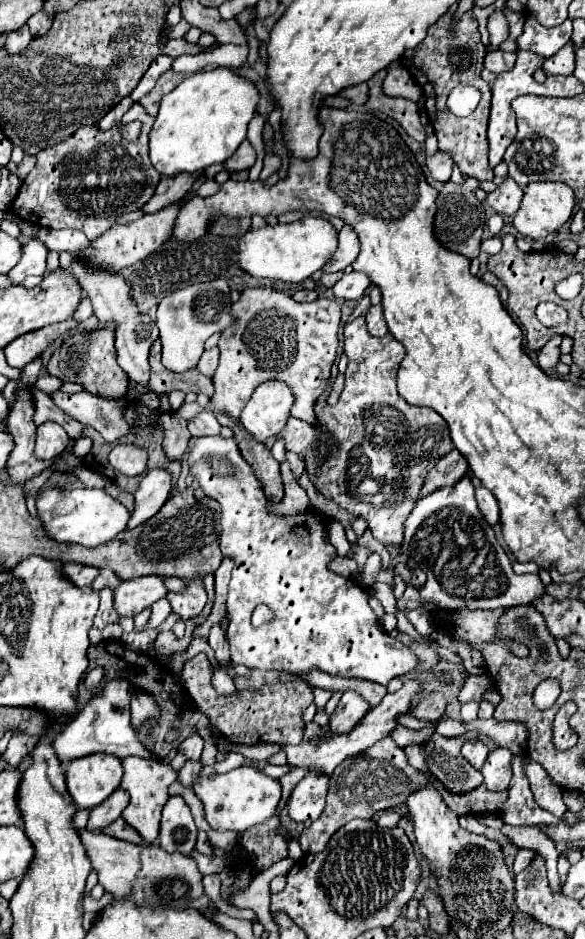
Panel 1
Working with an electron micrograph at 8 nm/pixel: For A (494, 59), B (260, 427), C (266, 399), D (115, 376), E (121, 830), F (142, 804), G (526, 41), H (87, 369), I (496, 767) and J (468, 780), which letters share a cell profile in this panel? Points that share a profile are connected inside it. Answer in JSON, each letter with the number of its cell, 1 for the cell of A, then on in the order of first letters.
{"A":1,"B":2,"C":2,"D":3,"E":4,"F":5,"G":6,"H":3,"I":7,"J":8}

